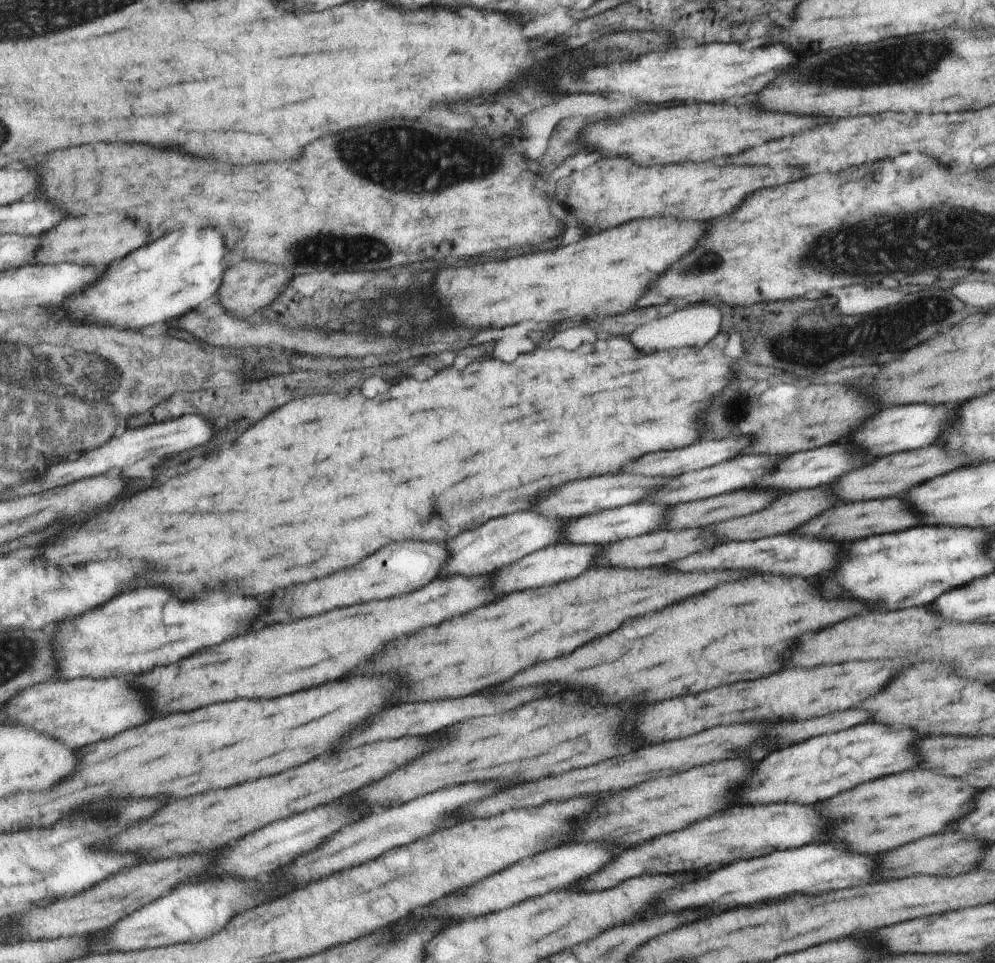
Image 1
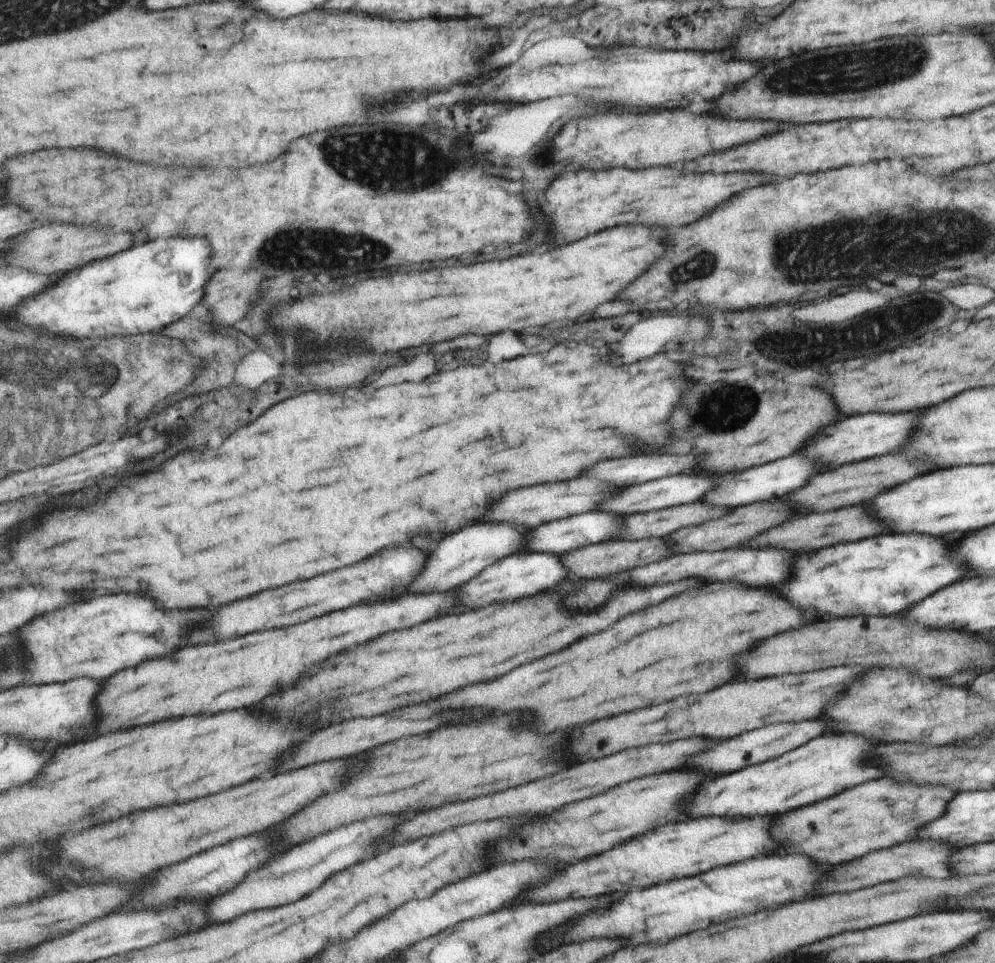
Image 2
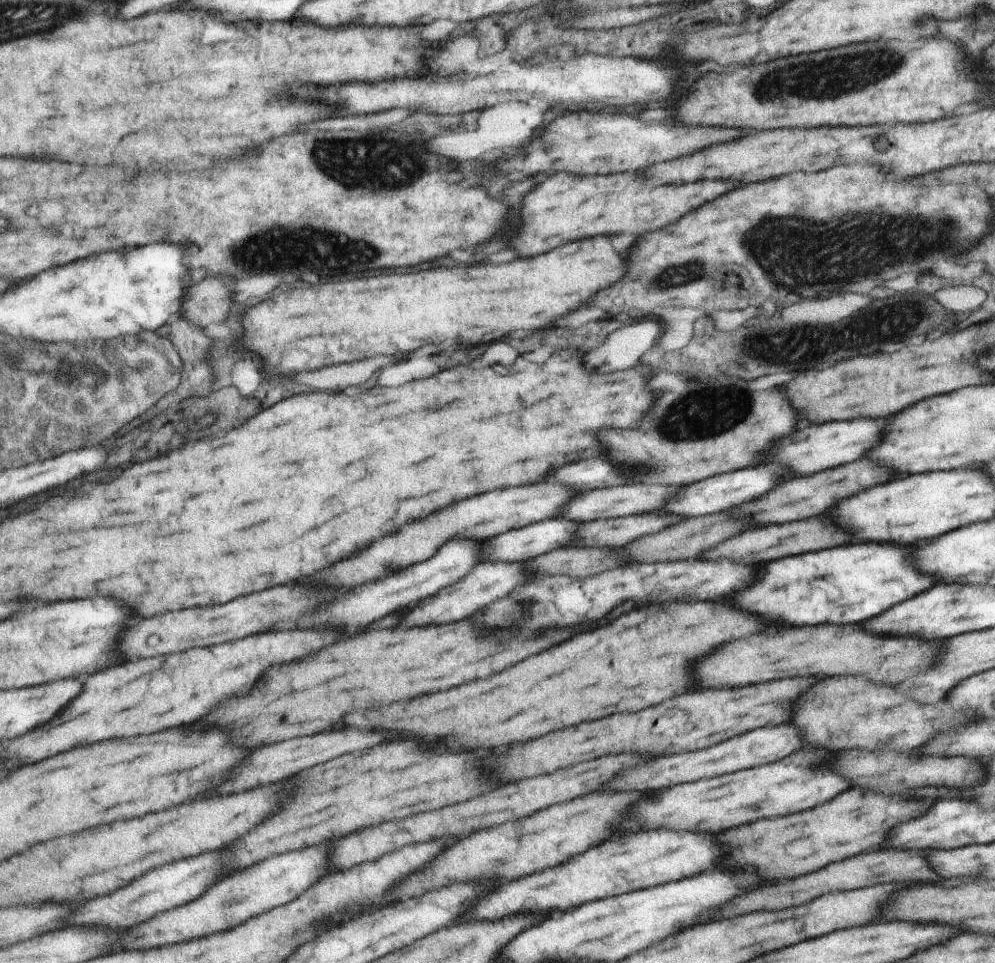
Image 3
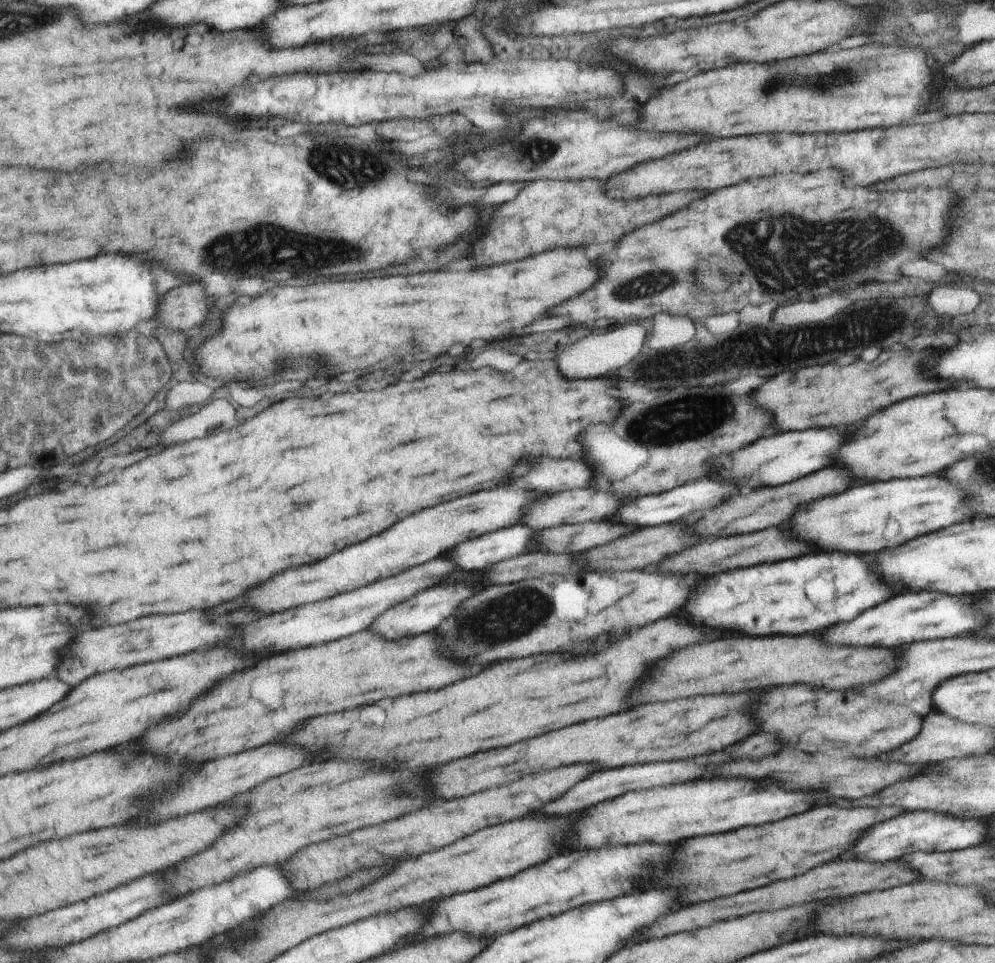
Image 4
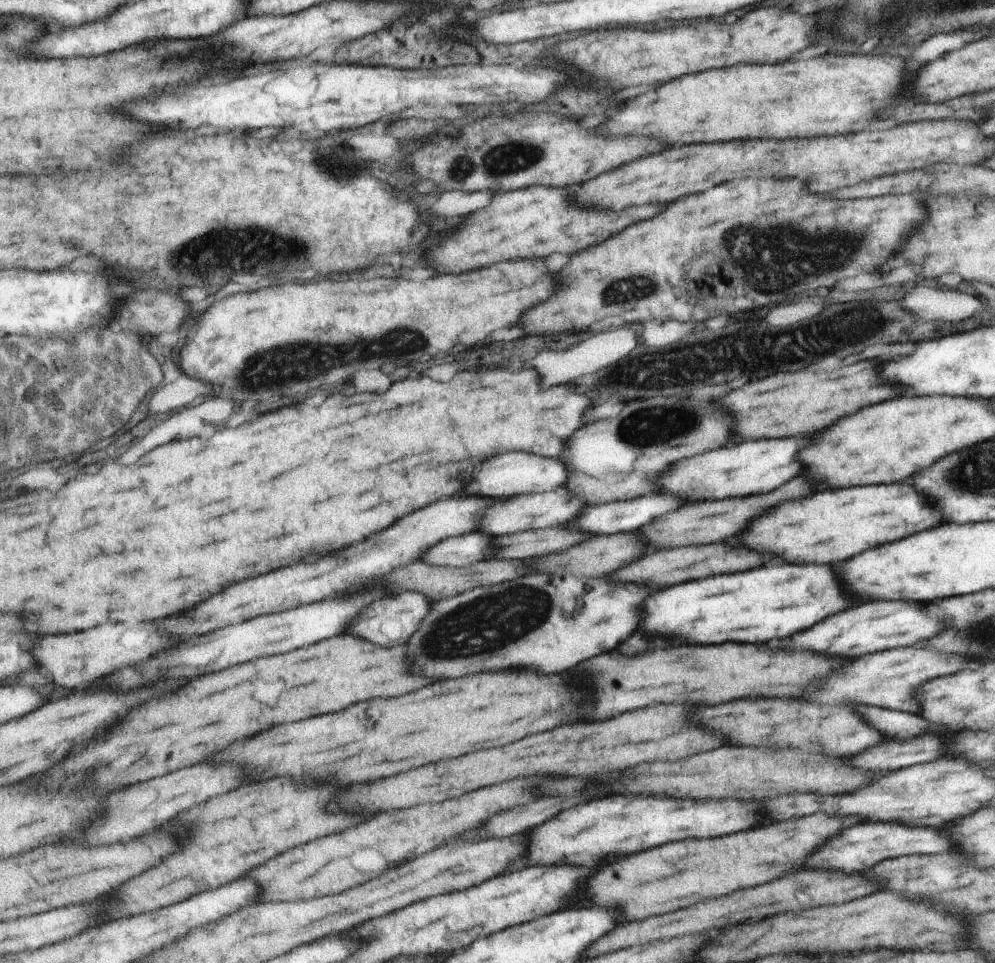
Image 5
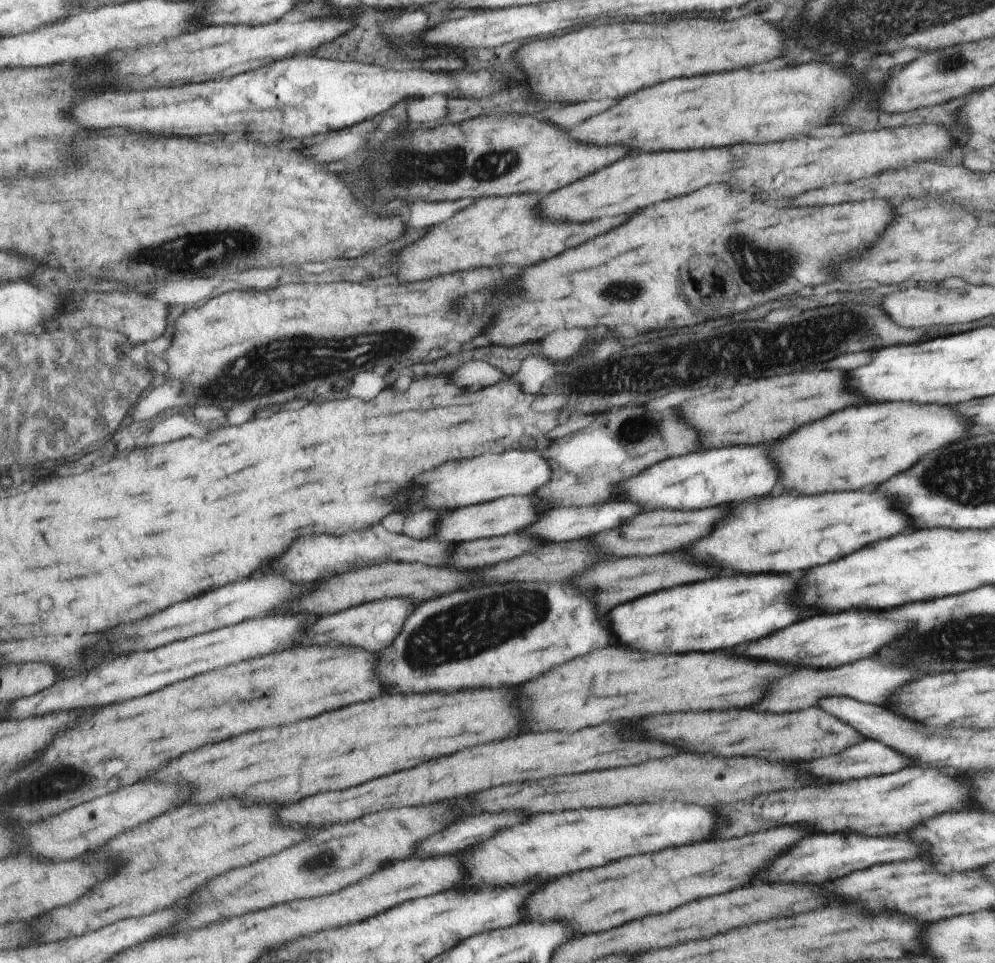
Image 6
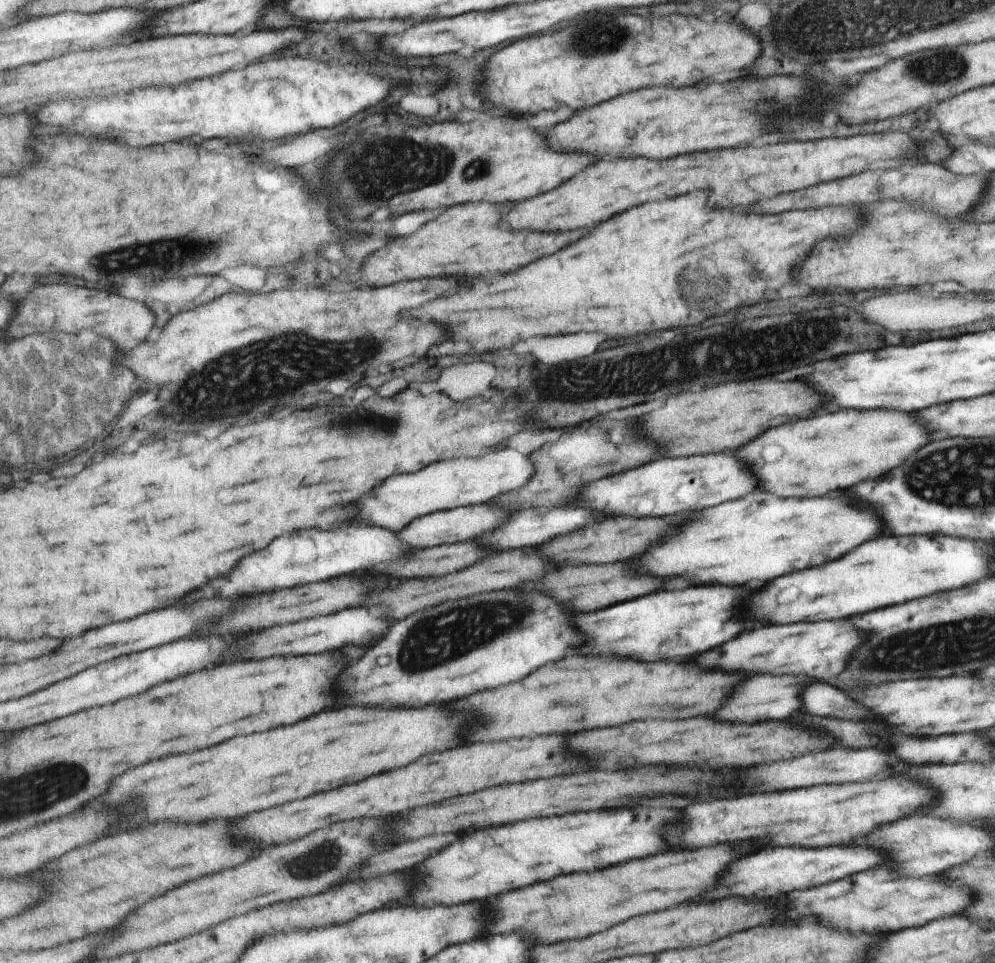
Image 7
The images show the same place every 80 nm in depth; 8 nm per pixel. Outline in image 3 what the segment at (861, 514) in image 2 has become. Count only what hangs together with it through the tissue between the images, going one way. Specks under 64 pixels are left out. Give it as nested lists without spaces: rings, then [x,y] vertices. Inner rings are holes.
[[[811,518],[811,520],[803,520],[803,522],[791,522],[791,524],[771,524],[767,528],[747,528],[745,532],[723,540],[719,544],[715,544],[713,548],[705,550],[699,554],[699,560],[731,560],[737,564],[761,564],[761,562],[769,562],[769,560],[777,560],[783,556],[791,556],[791,554],[803,554],[803,552],[813,552],[813,550],[823,550],[823,548],[833,548],[837,544],[847,542],[849,536],[839,532],[835,526],[829,524],[827,518]]]

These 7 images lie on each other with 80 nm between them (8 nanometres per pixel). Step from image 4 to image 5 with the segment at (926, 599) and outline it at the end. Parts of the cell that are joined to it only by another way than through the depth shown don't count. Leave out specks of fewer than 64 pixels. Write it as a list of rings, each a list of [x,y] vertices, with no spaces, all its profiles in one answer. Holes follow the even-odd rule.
[[[871,602],[857,604],[837,616],[827,616],[819,624],[795,632],[781,640],[781,648],[793,650],[809,650],[817,654],[837,656],[837,658],[857,658],[863,654],[875,654],[889,648],[901,648],[909,644],[917,644],[923,638],[931,638],[943,628],[943,624],[933,616],[923,616],[921,604],[917,602]]]

